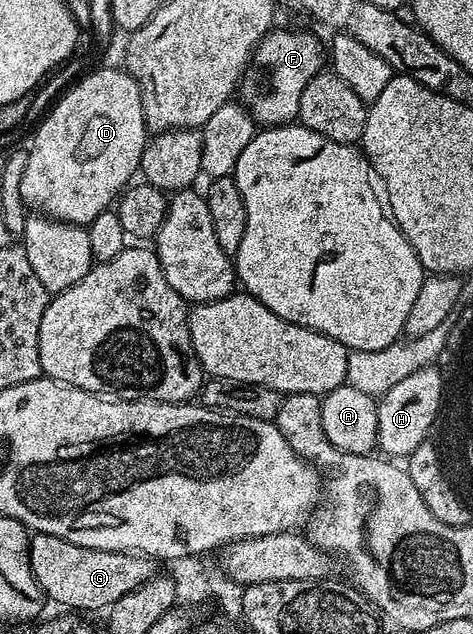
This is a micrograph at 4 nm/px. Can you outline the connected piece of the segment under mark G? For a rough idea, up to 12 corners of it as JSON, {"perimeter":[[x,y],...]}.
{"perimeter":[[34,534],[29,564],[62,608],[113,606],[154,560]]}

